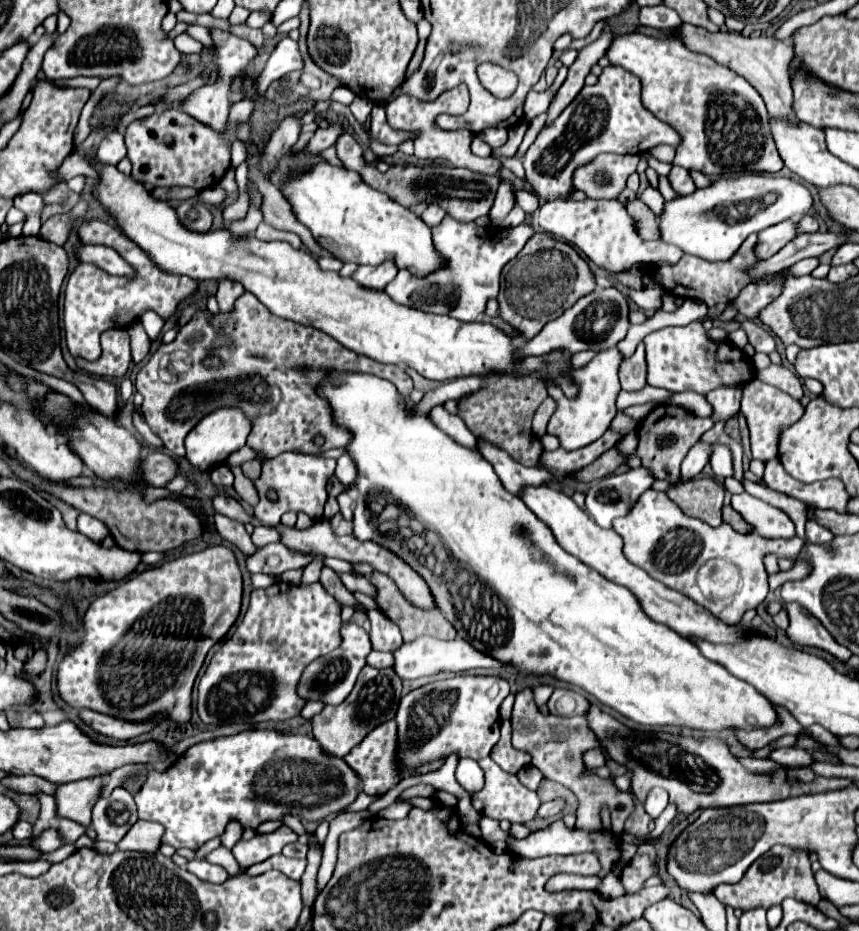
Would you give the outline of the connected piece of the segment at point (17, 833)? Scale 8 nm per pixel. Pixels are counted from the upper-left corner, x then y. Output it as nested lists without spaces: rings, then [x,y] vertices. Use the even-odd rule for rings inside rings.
[[[17,822],[13,826],[13,836],[17,840],[29,840],[31,838],[31,832],[33,832],[33,826],[29,822]]]

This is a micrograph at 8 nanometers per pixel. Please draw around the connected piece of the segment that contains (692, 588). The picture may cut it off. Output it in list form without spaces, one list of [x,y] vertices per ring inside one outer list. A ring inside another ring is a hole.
[[[653,488],[643,492],[643,496],[625,518],[617,518],[613,522],[613,530],[623,538],[623,552],[629,562],[643,568],[651,578],[663,582],[665,586],[689,596],[727,624],[741,622],[741,616],[747,610],[757,608],[767,598],[769,576],[765,572],[763,558],[767,554],[775,554],[777,558],[797,558],[803,548],[803,540],[799,536],[791,540],[769,540],[759,534],[739,534],[729,524],[711,528],[709,524],[703,524],[703,520],[687,516],[669,496],[665,496],[665,492]],[[711,558],[725,558],[741,568],[743,586],[741,592],[735,594],[735,604],[707,604],[709,600],[701,594],[695,582],[695,574],[697,568]]]

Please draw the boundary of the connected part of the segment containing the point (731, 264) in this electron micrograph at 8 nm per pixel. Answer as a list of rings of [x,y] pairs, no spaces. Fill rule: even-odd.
[[[751,234],[747,238],[747,242],[743,242],[743,246],[739,248],[739,252],[735,252],[735,256],[731,256],[731,260],[725,260],[723,266],[717,266],[711,264],[709,260],[699,260],[695,256],[683,256],[677,264],[669,266],[669,264],[657,264],[657,270],[661,272],[663,276],[663,284],[665,284],[665,290],[675,294],[675,296],[683,296],[683,298],[697,298],[697,300],[703,300],[707,304],[713,304],[719,300],[727,300],[727,302],[733,302],[739,294],[739,290],[751,282],[751,278],[745,276],[745,268],[749,268],[751,264],[757,262],[755,254],[753,254],[753,246],[757,242],[757,234]],[[669,278],[675,280],[677,284],[681,286],[669,286]]]

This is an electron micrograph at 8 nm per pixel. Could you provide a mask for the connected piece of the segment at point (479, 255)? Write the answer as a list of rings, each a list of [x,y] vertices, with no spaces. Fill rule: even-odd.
[[[445,216],[445,220],[431,230],[435,248],[443,258],[447,258],[447,268],[437,270],[427,278],[415,278],[407,270],[399,270],[395,280],[387,284],[385,292],[397,304],[419,308],[431,314],[451,314],[461,322],[475,322],[479,314],[485,312],[487,300],[497,298],[501,268],[513,260],[525,242],[535,234],[529,224],[509,230],[495,226],[479,228],[473,222],[459,222],[451,216]]]

